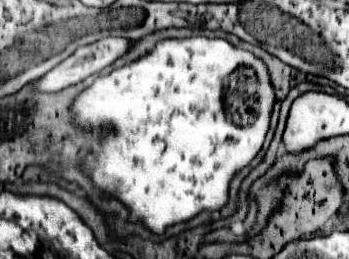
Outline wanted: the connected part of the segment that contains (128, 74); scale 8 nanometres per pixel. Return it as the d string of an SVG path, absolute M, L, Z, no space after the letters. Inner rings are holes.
M189 37L159 41L149 55L115 69L109 75L97 77L97 81L75 99L73 115L79 127L95 129L111 125L115 129L113 135L103 139L97 153L93 153L83 167L91 175L95 187L127 203L131 209L131 221L141 219L153 233L163 233L167 225L187 221L203 209L221 209L227 203L227 189L233 173L249 165L263 145L273 103L275 93L267 67L253 53L236 48L225 39ZM239 65L249 65L257 77L253 77L249 67ZM235 69L237 75L231 75ZM259 79L261 103L257 103ZM245 113L251 113L247 127L235 127L233 123L245 125Z

